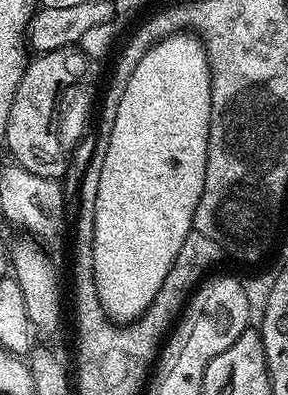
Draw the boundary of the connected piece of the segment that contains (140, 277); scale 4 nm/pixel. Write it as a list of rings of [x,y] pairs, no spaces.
[[[167,34],[134,65],[116,109],[112,137],[108,137],[108,145],[102,151],[100,189],[96,189],[94,272],[106,314],[122,325],[141,317],[148,305],[152,305],[156,293],[160,293],[160,285],[164,285],[164,277],[168,277],[168,269],[172,269],[184,237],[190,235],[196,205],[200,205],[204,193],[212,113],[210,57],[205,42],[197,34],[178,34]]]

